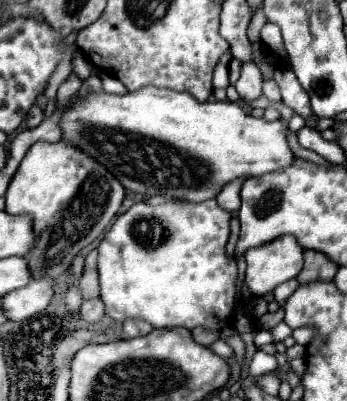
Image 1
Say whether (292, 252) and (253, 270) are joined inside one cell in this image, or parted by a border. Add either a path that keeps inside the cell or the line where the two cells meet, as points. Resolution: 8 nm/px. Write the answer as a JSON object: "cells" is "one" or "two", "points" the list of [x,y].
{"cells":"one","points":[[267,274]]}

